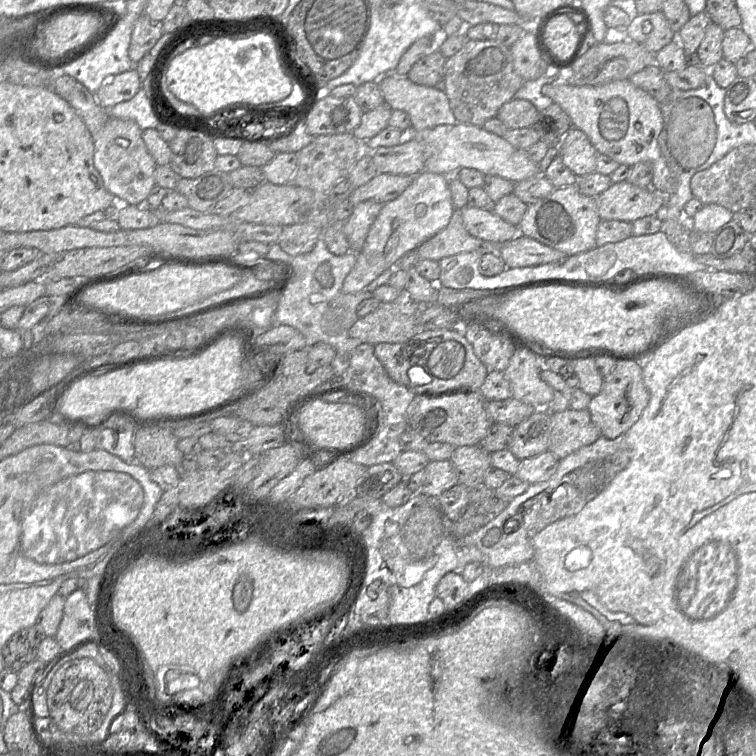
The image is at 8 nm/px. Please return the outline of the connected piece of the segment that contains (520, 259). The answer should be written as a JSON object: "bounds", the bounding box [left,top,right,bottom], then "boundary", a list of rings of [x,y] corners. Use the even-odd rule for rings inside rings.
{"bounds":[499,234,568,268],"boundary":[[[518,234],[513,240],[504,242],[499,256],[507,268],[558,263],[568,257],[563,252],[522,234]]]}

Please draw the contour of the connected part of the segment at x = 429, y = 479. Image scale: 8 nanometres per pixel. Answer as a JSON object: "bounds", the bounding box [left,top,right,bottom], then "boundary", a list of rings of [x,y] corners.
{"bounds":[420,460,459,496],"boundary":[[[450,460],[430,461],[424,468],[426,480],[420,492],[429,496],[440,496],[459,484],[458,475]]]}

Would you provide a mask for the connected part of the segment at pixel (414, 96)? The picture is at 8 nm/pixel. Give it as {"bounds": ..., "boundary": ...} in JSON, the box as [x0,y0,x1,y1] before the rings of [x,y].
{"bounds":[378,72,456,133],"boundary":[[[395,72],[381,77],[378,82],[384,102],[391,110],[401,110],[408,114],[412,133],[439,125],[456,123],[448,97],[442,88],[415,84],[407,76],[398,75]]]}

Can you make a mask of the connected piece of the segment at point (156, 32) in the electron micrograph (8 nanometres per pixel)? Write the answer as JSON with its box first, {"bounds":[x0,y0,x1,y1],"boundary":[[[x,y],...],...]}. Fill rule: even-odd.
{"bounds":[128,14,163,62],"boundary":[[[145,14],[141,15],[135,23],[128,49],[132,62],[140,62],[163,35],[162,23],[155,23]]]}

